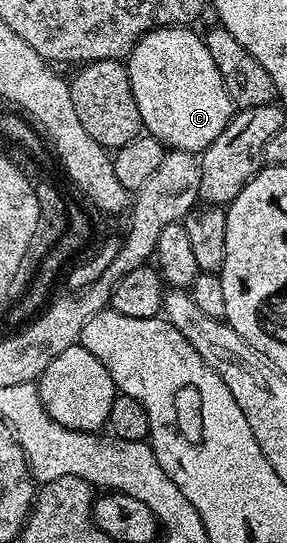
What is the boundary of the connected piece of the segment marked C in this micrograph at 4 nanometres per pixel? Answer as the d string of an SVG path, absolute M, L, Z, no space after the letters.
M189 26L185 27L157 27L156 30L150 31L144 37L140 37L140 41L130 50L128 58L125 60L128 69L128 77L132 81L132 97L136 97L136 109L140 109L140 117L145 134L153 135L154 138L162 142L162 146L167 149L176 151L188 151L193 153L201 153L207 147L212 145L212 141L216 141L216 137L220 137L220 133L224 133L224 129L230 124L230 119L236 114L236 104L230 99L228 89L224 89L224 81L220 77L220 69L216 69L216 61L212 61L212 53L208 53L205 38L201 34L190 31Z

